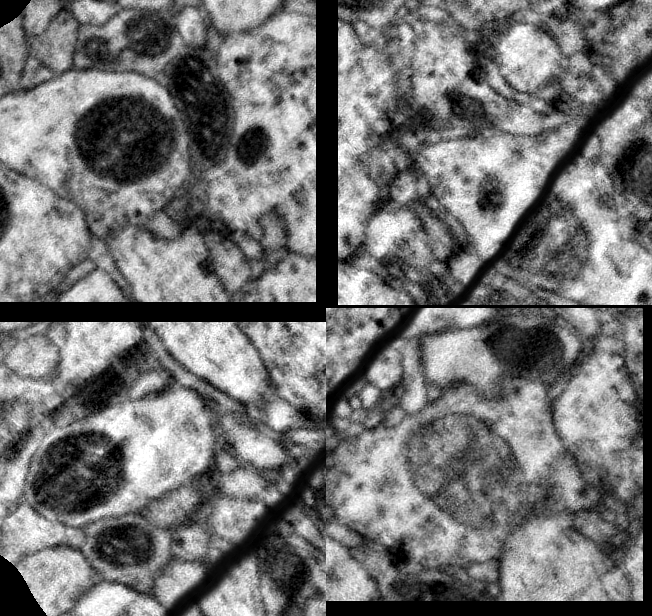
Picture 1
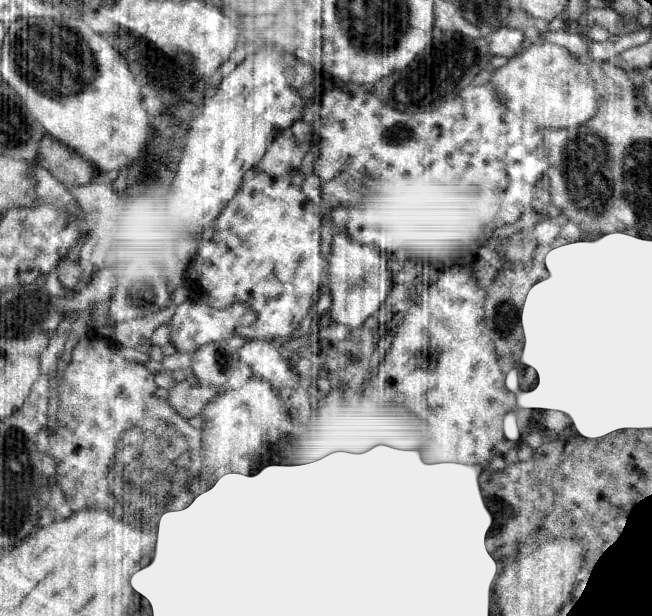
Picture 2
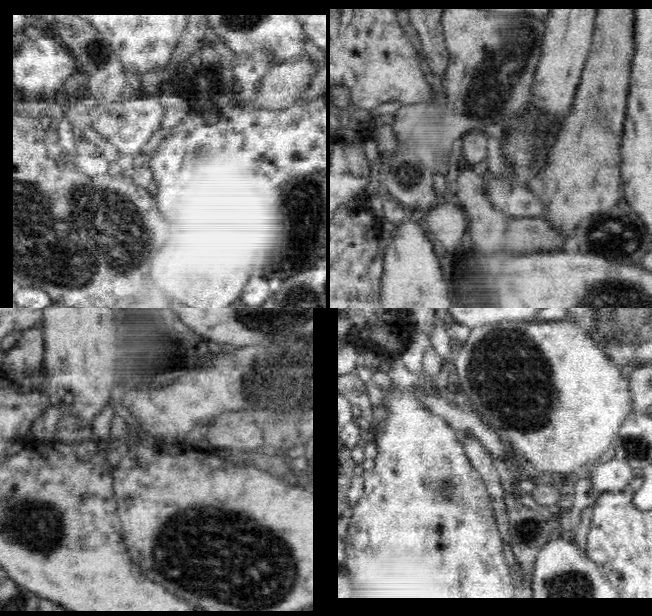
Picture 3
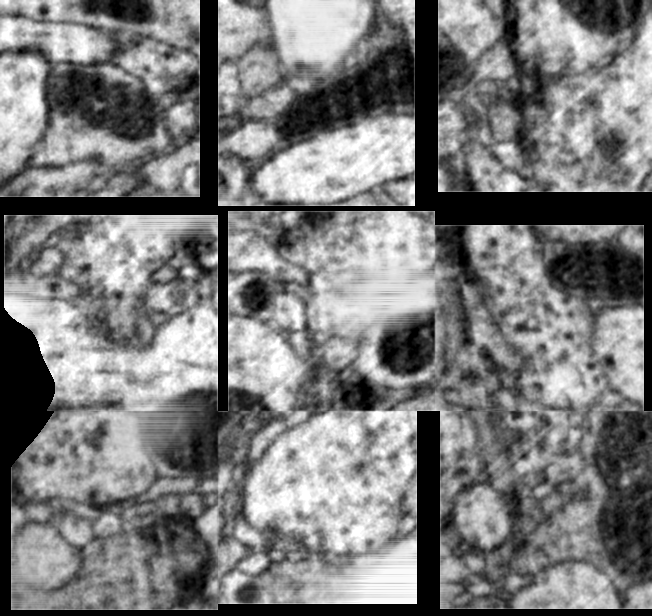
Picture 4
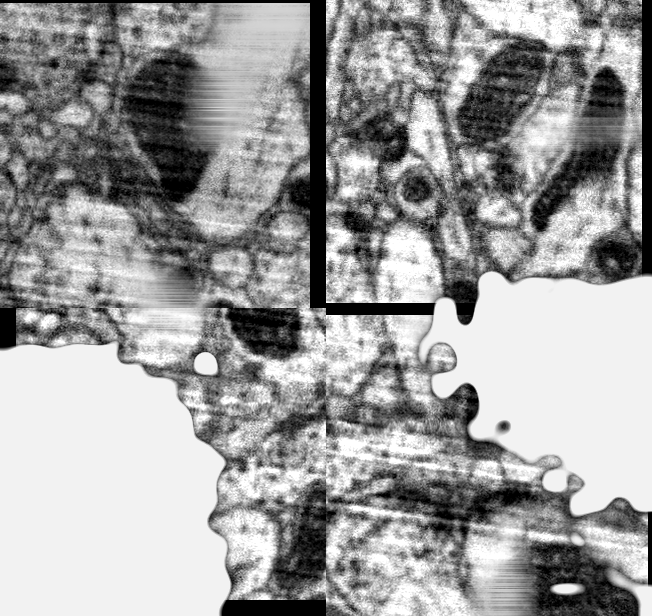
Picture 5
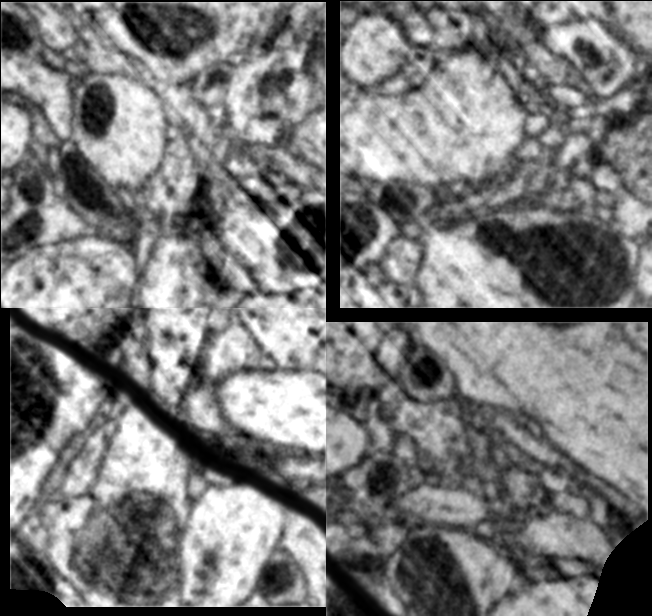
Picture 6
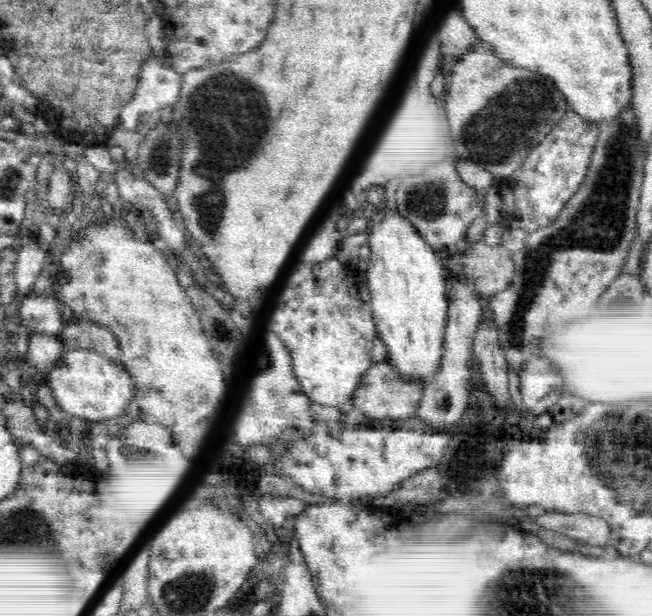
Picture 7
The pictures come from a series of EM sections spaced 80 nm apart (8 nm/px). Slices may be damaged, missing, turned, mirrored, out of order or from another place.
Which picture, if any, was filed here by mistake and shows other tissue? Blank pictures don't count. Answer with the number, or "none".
none

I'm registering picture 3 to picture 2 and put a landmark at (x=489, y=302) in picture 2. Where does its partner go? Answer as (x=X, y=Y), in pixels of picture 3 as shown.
(x=122, y=65)

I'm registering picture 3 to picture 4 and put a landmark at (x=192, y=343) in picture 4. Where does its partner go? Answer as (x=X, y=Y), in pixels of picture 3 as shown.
(x=605, y=384)

